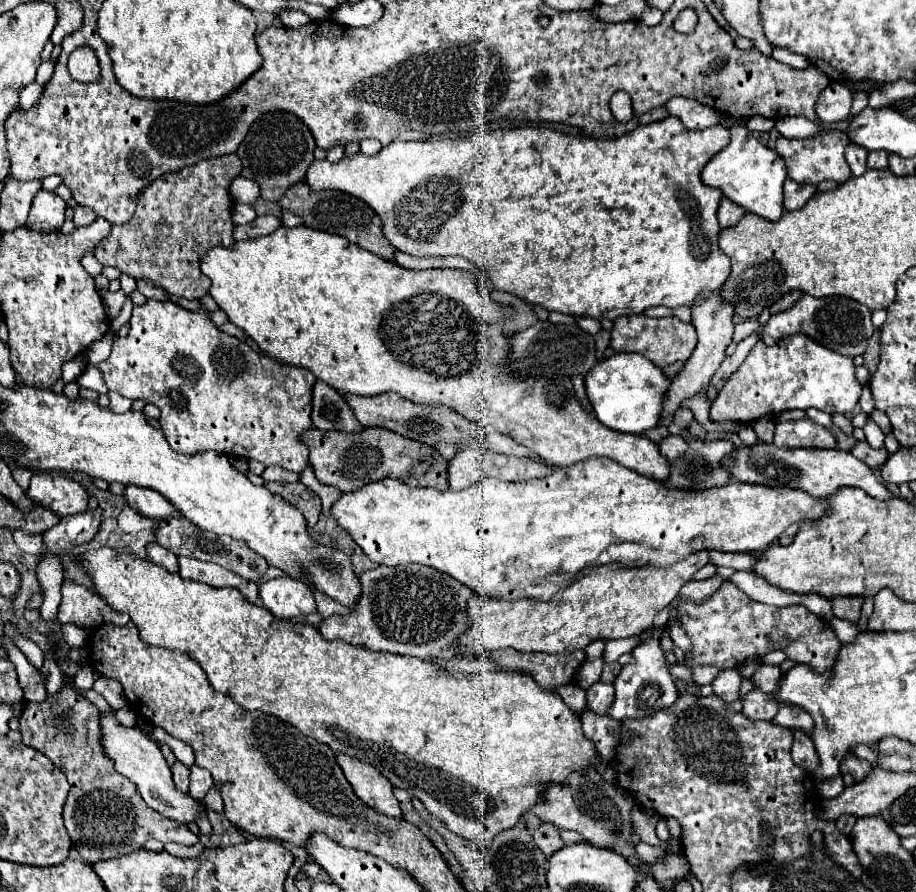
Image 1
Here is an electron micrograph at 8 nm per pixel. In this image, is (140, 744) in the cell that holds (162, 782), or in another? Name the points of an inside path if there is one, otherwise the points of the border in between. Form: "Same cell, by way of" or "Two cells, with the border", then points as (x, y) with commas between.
Same cell, by way of (153, 751)

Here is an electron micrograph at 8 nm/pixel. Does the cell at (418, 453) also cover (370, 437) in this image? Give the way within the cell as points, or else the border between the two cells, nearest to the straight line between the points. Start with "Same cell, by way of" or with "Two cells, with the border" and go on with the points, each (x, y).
Same cell, by way of (411, 449), (382, 432)

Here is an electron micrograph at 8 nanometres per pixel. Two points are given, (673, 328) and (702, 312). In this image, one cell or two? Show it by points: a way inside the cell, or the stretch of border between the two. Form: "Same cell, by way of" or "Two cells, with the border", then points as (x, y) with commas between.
Two cells, with the border (684, 362), (686, 362), (686, 360), (690, 358), (692, 352), (694, 352), (694, 350), (696, 349), (698, 343), (698, 335), (693, 324)

